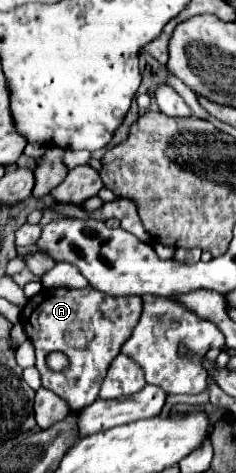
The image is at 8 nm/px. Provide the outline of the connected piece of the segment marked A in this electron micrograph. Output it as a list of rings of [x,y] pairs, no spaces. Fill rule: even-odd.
[[[93,287],[83,289],[43,289],[39,295],[31,297],[27,309],[23,309],[23,319],[31,327],[23,327],[29,341],[37,351],[37,369],[45,389],[51,389],[63,397],[71,411],[91,405],[97,395],[101,381],[109,369],[109,363],[119,355],[121,345],[133,333],[143,309],[141,297],[109,297],[97,293]],[[49,351],[63,351],[71,365],[63,373],[53,373],[45,365],[45,355]]]

